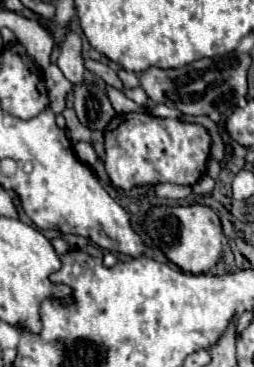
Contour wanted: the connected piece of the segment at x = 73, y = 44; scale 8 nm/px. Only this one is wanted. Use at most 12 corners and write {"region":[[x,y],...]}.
{"region":[[70,31],[58,67],[72,85],[84,77],[80,35]]}

